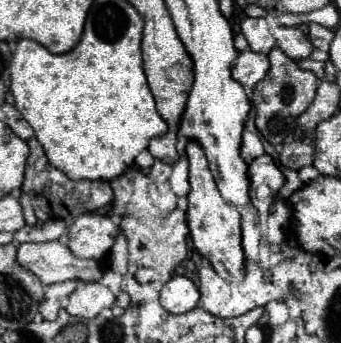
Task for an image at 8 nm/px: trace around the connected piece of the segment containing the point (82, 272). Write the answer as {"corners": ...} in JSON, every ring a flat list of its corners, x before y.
{"corners":[[60,240,42,244,20,244,18,264,40,278,42,284,64,280,98,280,104,270,98,260,76,258]]}

